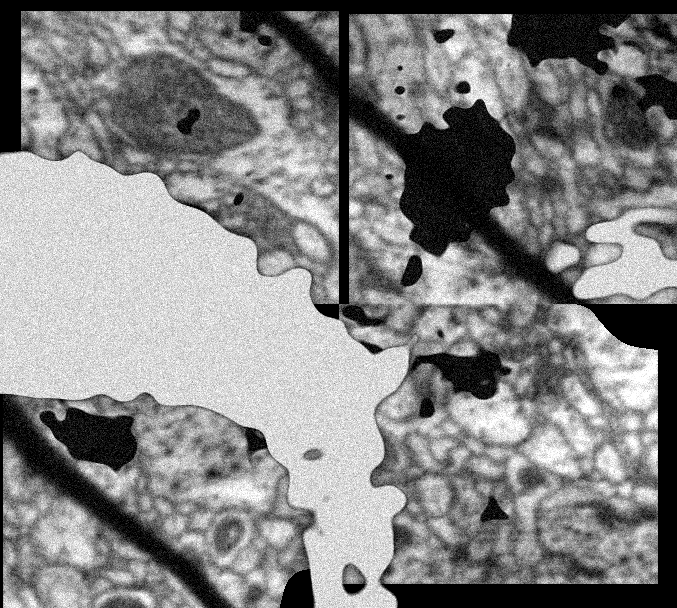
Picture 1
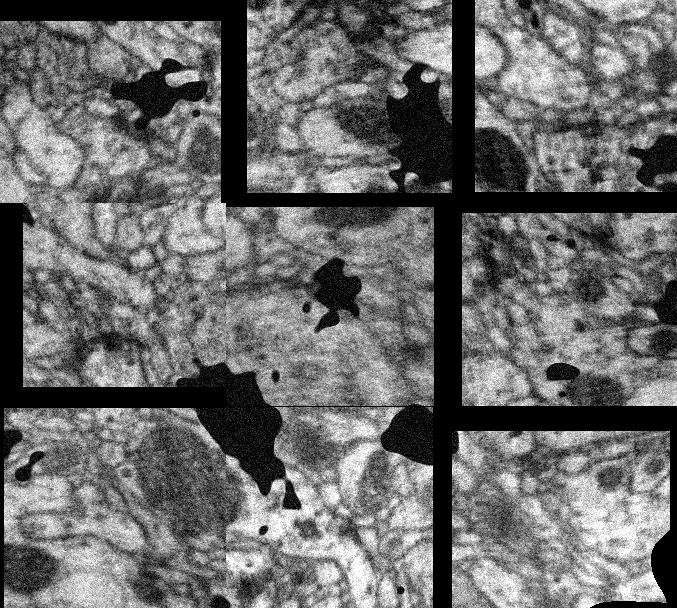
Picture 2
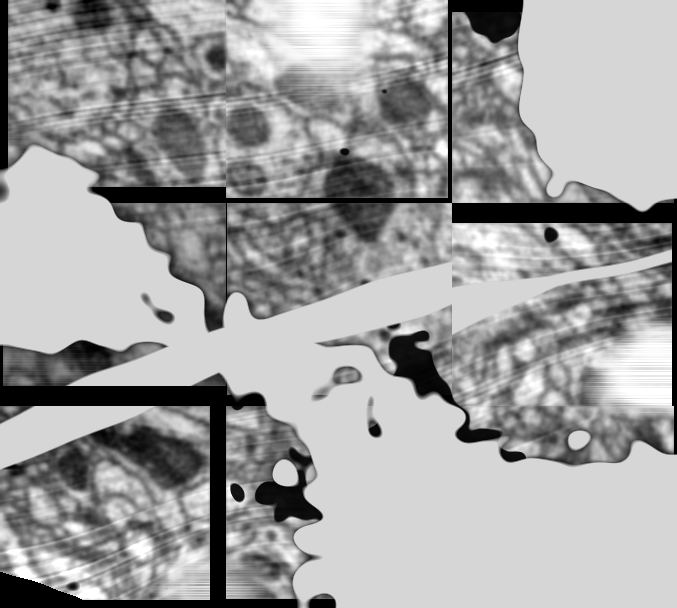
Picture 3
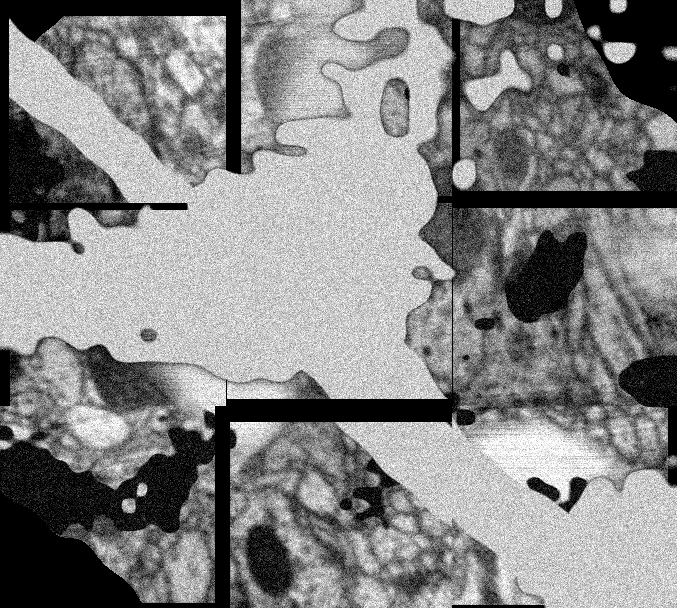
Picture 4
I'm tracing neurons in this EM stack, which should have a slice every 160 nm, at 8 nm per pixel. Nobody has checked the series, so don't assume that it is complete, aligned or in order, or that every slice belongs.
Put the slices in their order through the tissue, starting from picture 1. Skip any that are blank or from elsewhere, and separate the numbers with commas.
1, 2, 4, 3

